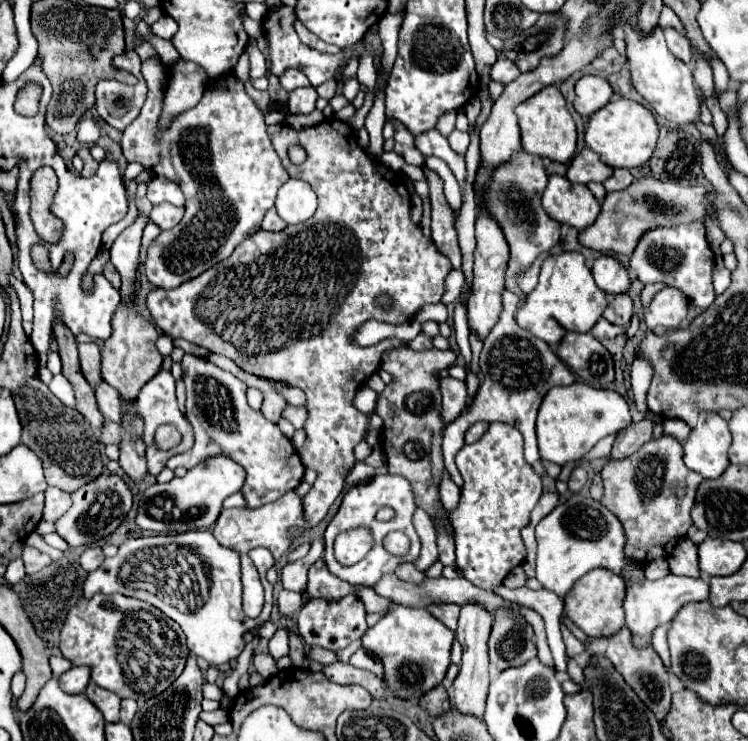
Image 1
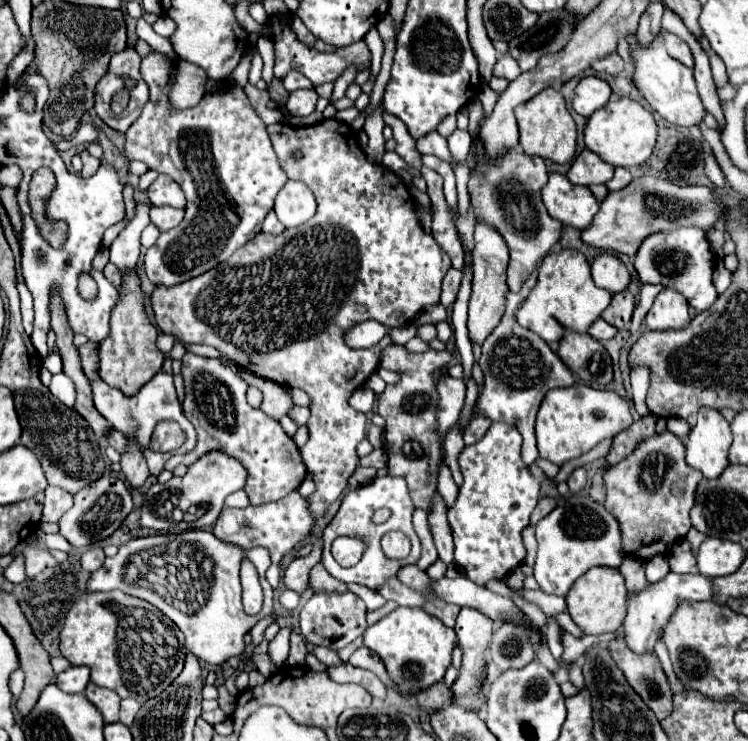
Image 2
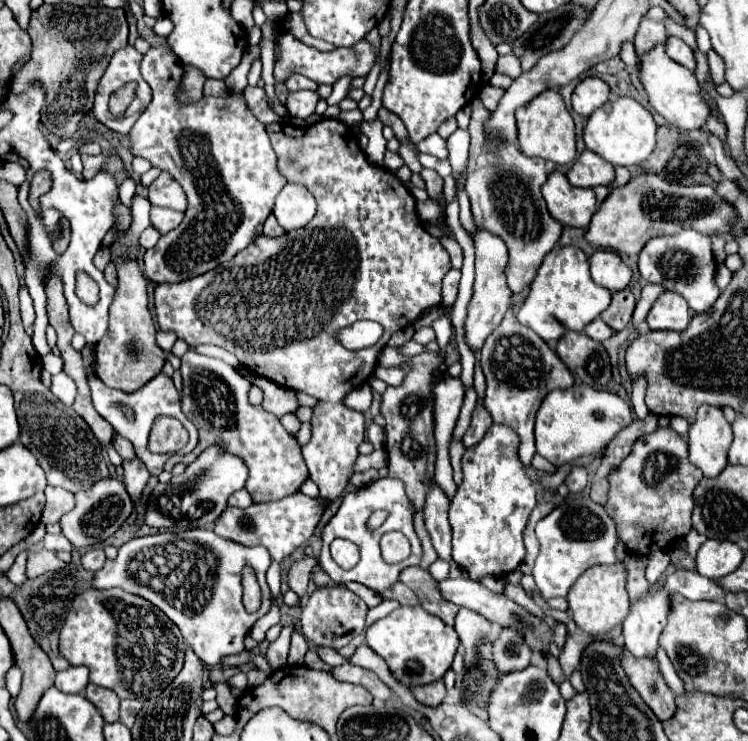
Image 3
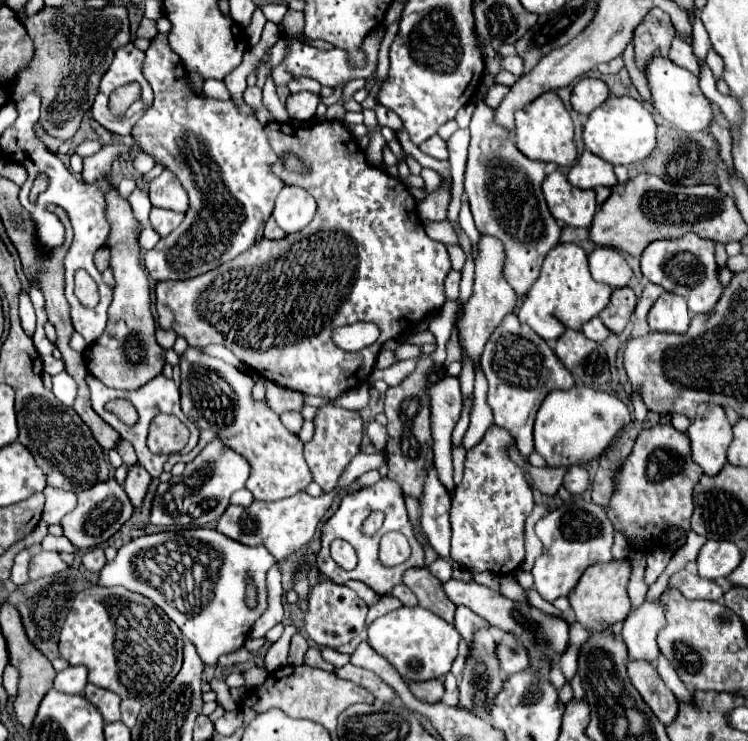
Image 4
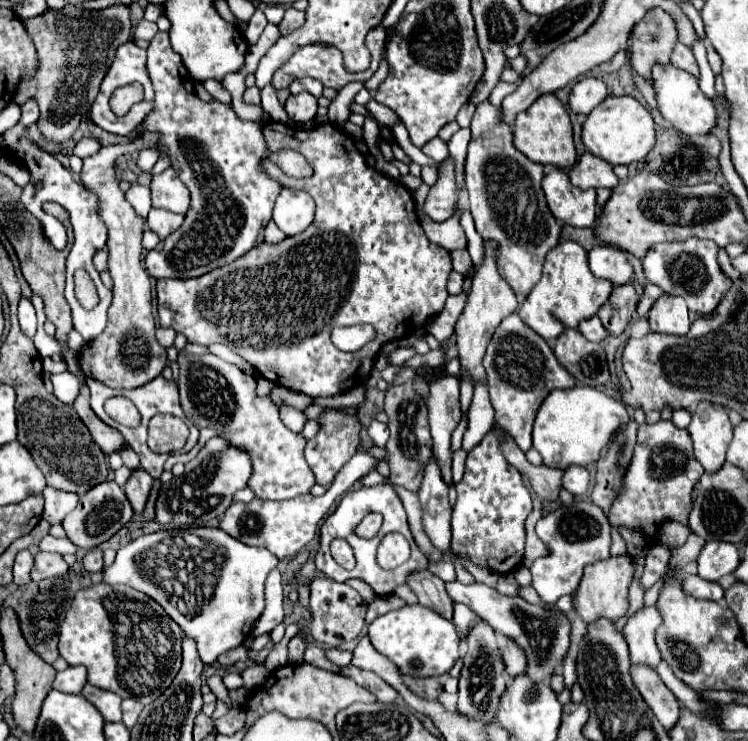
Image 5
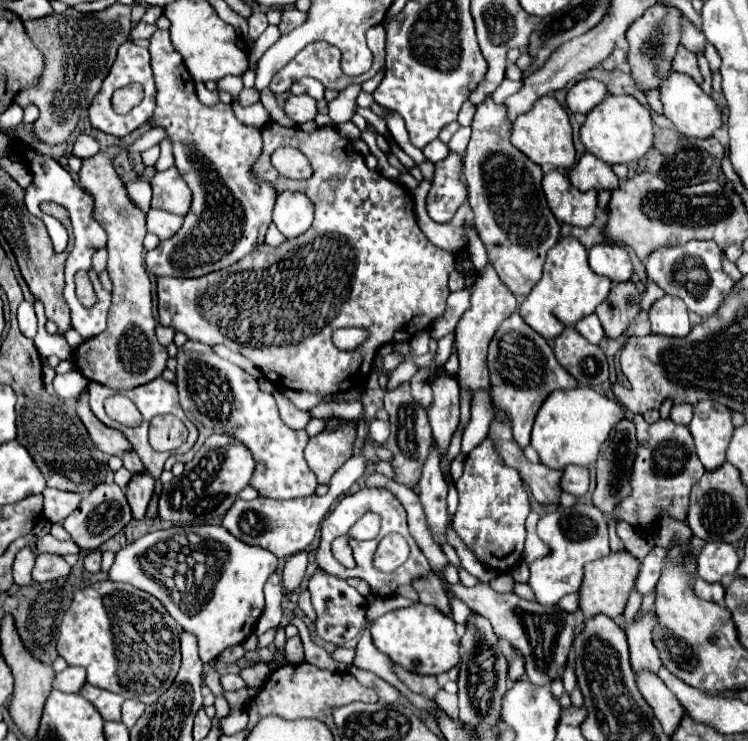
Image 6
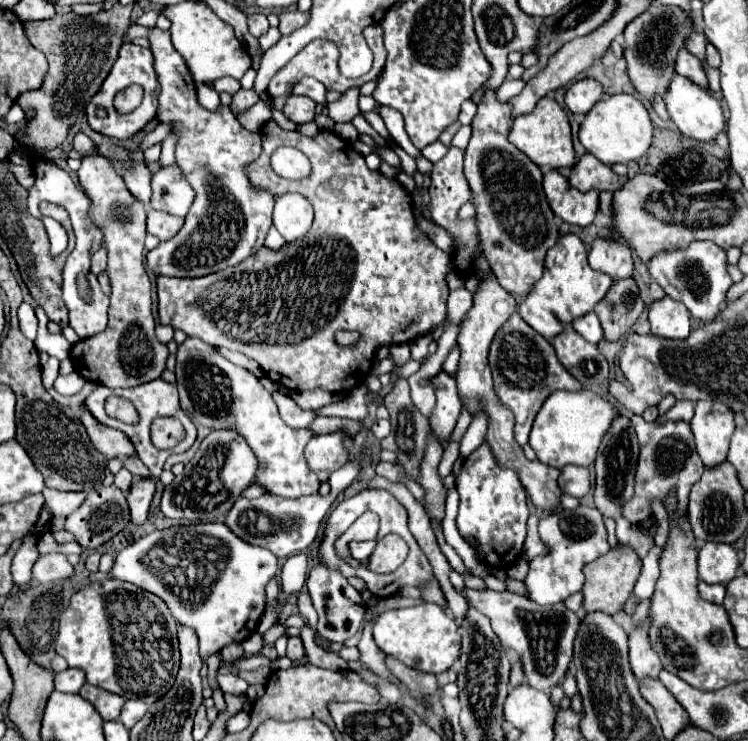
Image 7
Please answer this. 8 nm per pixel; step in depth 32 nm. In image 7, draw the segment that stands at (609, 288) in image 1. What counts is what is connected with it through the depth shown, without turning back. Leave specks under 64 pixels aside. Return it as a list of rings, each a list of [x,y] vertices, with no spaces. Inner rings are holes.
[[[596,238],[590,244],[588,262],[592,268],[612,276],[612,280],[628,278],[634,272],[630,246],[618,238]]]

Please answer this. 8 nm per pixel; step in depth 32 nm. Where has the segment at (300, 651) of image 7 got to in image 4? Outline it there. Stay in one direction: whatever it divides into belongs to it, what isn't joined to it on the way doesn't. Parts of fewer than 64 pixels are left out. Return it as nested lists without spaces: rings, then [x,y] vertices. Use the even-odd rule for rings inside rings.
[[[294,634],[290,642],[290,654],[288,654],[288,664],[304,664],[304,654],[308,650],[308,642],[302,634]]]

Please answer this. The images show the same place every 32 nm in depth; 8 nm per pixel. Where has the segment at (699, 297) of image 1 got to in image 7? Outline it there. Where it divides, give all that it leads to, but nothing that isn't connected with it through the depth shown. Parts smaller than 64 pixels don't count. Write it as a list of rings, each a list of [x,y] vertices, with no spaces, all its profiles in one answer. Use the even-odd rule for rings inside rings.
[[[696,242],[684,252],[664,252],[648,262],[652,280],[656,280],[666,296],[682,302],[688,312],[700,322],[712,322],[724,308],[726,292],[732,286],[732,278],[726,272],[726,252],[712,242]]]

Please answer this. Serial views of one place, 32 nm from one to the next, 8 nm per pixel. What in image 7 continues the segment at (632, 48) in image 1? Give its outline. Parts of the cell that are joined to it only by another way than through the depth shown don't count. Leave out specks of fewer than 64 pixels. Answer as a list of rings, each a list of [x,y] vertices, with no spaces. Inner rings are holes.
[[[680,74],[674,76],[670,90],[664,96],[664,102],[666,102],[666,108],[668,108],[672,122],[688,138],[694,138],[694,140],[708,144],[708,142],[714,142],[720,132],[726,130],[726,120],[724,120],[724,112],[722,112],[720,102],[708,90],[702,90],[700,86],[692,84],[688,78],[684,78]]]

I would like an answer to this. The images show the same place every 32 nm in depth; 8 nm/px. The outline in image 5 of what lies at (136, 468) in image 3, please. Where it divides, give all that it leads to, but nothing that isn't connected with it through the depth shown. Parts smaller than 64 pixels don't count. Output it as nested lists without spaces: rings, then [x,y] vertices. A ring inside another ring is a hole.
[[[134,470],[130,480],[126,482],[124,490],[126,490],[126,496],[130,500],[130,504],[132,504],[134,514],[144,512],[146,500],[148,500],[150,490],[152,490],[152,482],[154,482],[154,478],[148,476],[148,472],[144,472],[144,470]]]

